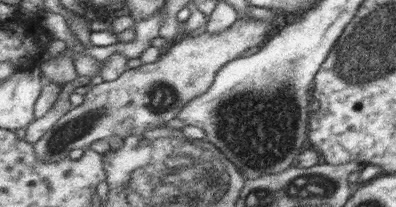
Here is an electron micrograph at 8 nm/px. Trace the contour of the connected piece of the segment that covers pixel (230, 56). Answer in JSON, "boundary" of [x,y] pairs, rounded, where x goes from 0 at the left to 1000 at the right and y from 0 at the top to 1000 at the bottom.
{"boundary":[[[636,87],[598,92],[581,135],[553,164],[515,155],[495,179],[472,179],[409,246],[396,295],[318,329],[290,386],[225,411],[205,464],[202,502],[86,696],[96,763],[104,778],[154,778],[184,720],[215,720],[237,681],[263,676],[278,652],[313,667],[409,614],[427,575],[442,570],[477,483],[530,420],[553,333],[609,271],[619,237],[667,208],[674,150],[674,111],[654,111],[654,97]]]}

